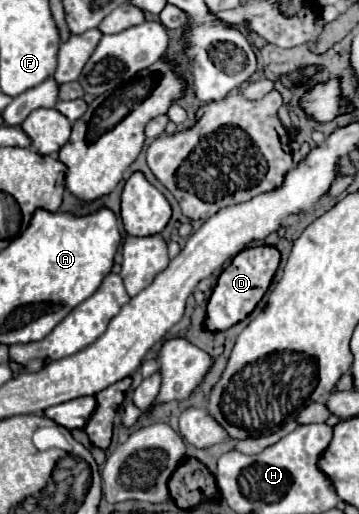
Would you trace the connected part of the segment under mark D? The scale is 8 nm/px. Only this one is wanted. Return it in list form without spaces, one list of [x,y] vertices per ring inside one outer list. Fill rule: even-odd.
[[[253,246],[253,248],[241,250],[231,260],[231,264],[221,272],[217,286],[209,298],[207,322],[205,322],[207,328],[219,332],[219,330],[227,330],[227,328],[235,326],[237,322],[241,322],[243,318],[247,318],[255,310],[255,306],[261,302],[263,294],[267,292],[267,288],[273,280],[273,274],[279,266],[279,260],[281,260],[281,254],[275,246]]]

